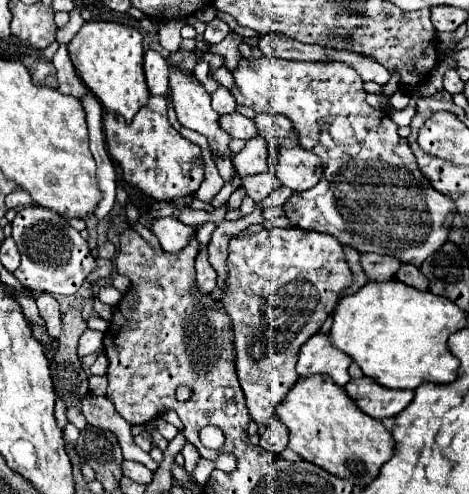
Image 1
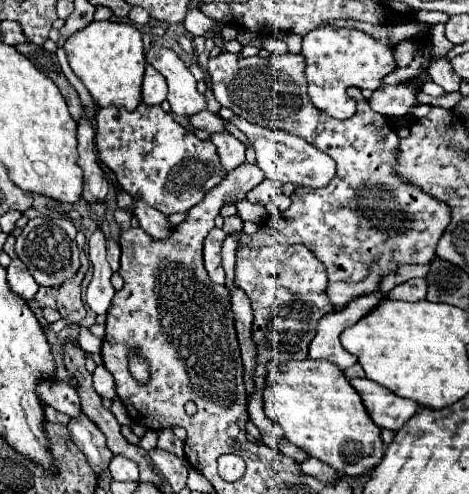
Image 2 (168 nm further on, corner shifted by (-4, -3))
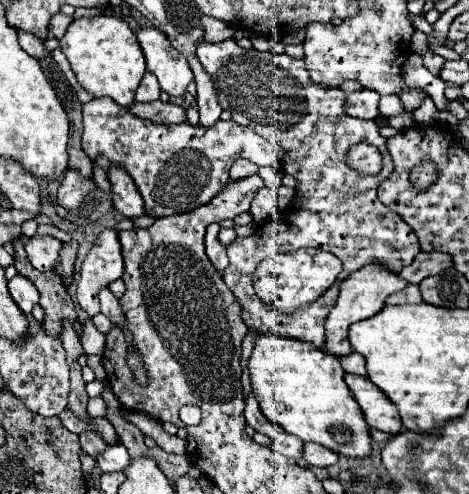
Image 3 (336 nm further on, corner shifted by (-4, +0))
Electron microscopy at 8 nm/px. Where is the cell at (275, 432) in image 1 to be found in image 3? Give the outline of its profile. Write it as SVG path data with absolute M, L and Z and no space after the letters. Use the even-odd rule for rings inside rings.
M306 443L304 449L302 449L302 459L308 463L308 465L316 465L316 467L330 467L338 461L338 455L322 445L316 445L316 443Z

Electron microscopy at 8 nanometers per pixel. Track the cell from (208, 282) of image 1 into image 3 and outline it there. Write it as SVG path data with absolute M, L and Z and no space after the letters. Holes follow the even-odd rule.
M218 223L208 225L204 241L206 241L206 255L208 255L208 259L212 261L214 269L218 273L222 273L226 269L226 265L228 265L228 257L226 257L226 247L218 239L218 231L220 231Z

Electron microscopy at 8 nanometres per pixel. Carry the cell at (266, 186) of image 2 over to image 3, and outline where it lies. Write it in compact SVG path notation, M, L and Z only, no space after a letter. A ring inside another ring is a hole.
M262 187L256 193L256 197L252 201L252 209L250 209L250 213L254 217L254 223L256 225L264 223L274 211L276 211L276 193L270 187Z

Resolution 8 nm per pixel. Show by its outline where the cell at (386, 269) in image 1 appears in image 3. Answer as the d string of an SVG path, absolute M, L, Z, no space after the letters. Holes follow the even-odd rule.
M420 253L420 257L414 259L412 265L404 267L398 275L408 281L408 283L420 283L422 279L430 277L430 275L436 275L444 269L452 267L452 259L444 253Z

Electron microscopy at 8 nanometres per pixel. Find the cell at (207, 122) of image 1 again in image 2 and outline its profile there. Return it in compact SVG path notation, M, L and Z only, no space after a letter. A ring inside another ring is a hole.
M154 46L146 52L146 62L168 82L168 102L176 116L192 116L206 108L206 98L196 90L196 78L172 48Z

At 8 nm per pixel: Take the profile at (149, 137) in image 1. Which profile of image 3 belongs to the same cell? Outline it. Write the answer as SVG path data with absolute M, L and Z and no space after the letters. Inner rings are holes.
M110 97L88 101L82 107L82 113L82 147L86 155L90 159L102 155L110 159L110 163L126 169L144 199L146 215L152 217L186 213L198 205L206 205L228 183L228 171L238 157L244 157L258 167L268 165L276 169L284 165L284 149L278 149L278 145L252 133L252 129L236 125L232 119L218 121L210 129L204 129L202 125L192 127L190 123L158 125L144 121L142 117L132 117L128 107L116 105Z

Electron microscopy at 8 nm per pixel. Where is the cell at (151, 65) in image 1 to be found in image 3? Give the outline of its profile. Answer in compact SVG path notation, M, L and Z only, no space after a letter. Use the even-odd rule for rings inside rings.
M146 71L140 81L140 87L136 89L136 101L138 103L152 103L158 99L160 99L160 85L158 85L156 77Z

